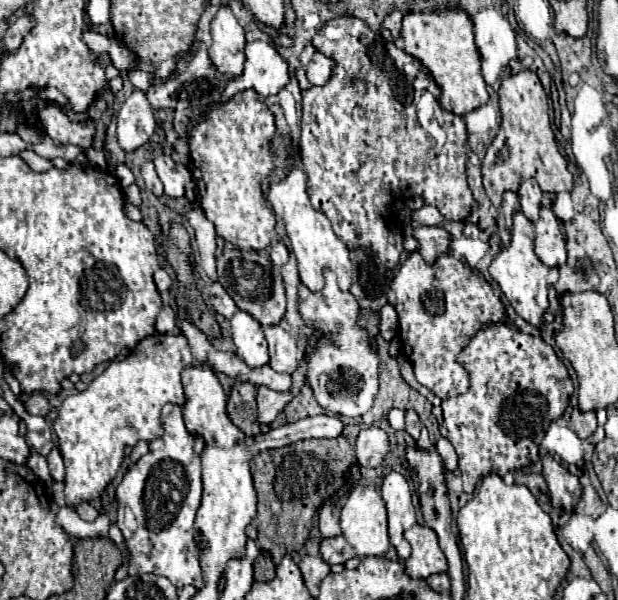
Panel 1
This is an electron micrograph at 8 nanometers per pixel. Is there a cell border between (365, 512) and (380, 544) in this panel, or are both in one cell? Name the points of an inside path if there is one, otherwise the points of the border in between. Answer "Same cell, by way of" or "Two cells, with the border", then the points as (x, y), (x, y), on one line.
Same cell, by way of (375, 546)

